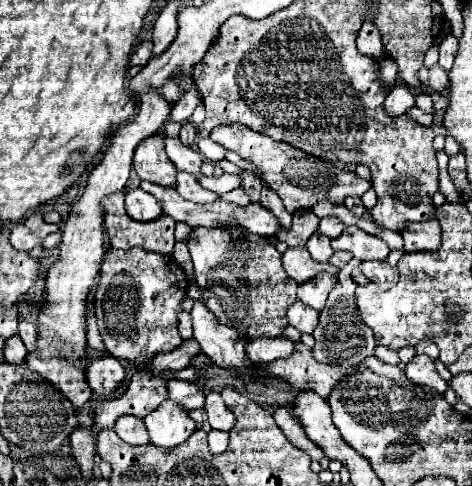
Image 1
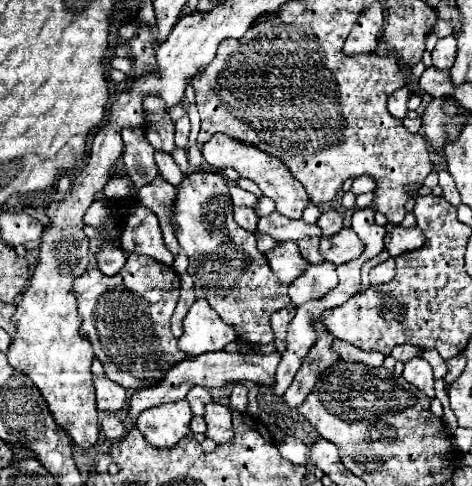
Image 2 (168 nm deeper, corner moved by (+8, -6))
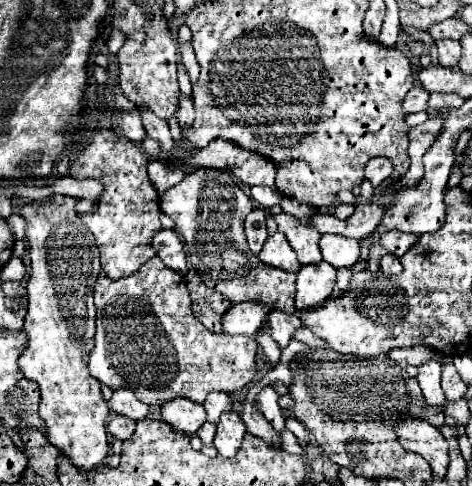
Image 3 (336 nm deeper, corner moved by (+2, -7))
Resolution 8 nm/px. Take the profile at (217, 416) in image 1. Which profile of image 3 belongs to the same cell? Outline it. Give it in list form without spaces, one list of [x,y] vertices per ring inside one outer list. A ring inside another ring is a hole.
[[[226,412],[220,416],[220,422],[216,424],[216,438],[214,446],[218,452],[226,458],[234,456],[242,444],[242,436],[246,434],[246,426],[242,424],[240,416],[236,412]]]

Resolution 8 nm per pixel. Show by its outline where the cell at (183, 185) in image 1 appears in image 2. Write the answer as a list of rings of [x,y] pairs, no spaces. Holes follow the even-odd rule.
[[[156,151],[156,165],[158,165],[160,175],[162,175],[170,185],[178,187],[180,181],[184,179],[184,175],[182,175],[182,171],[178,169],[178,165],[174,163],[172,155],[168,155],[168,153],[164,153],[164,151]]]

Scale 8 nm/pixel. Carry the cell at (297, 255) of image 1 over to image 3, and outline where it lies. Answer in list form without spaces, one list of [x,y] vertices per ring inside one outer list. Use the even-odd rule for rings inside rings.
[[[276,232],[274,236],[268,236],[268,240],[264,242],[262,252],[258,254],[258,258],[264,264],[270,264],[274,268],[286,270],[286,272],[298,272],[300,270],[300,262],[296,253],[288,243],[286,236],[282,236],[282,232]]]

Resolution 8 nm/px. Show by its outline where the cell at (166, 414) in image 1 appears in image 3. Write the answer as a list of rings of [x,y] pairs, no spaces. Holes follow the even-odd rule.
[[[170,400],[170,404],[160,406],[160,418],[176,430],[192,436],[206,422],[206,412],[198,402]]]

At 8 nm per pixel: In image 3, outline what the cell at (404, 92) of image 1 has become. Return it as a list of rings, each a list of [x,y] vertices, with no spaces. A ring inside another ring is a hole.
[[[414,86],[406,94],[406,98],[402,102],[402,108],[404,108],[406,114],[408,112],[422,112],[422,110],[426,110],[426,100],[428,100],[428,92],[424,88],[420,88],[420,86]]]

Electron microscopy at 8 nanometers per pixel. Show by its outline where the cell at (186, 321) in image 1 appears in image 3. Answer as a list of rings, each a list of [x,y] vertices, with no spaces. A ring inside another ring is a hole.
[[[194,270],[186,274],[186,284],[188,284],[190,298],[192,298],[192,314],[208,330],[220,332],[220,318],[222,318],[222,312],[230,308],[230,302],[218,292],[206,288],[204,282],[200,282],[198,278],[200,276]]]

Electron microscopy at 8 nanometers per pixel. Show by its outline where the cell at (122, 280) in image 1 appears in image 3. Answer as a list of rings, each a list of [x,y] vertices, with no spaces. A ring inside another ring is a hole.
[[[158,256],[150,258],[138,272],[128,278],[112,280],[100,274],[94,286],[94,304],[98,314],[94,348],[88,358],[90,374],[110,388],[130,388],[138,400],[148,406],[162,406],[174,398],[202,402],[212,390],[234,392],[244,388],[256,374],[258,344],[254,336],[226,336],[202,328],[202,324],[198,324],[198,320],[192,316],[184,276],[164,266]]]

